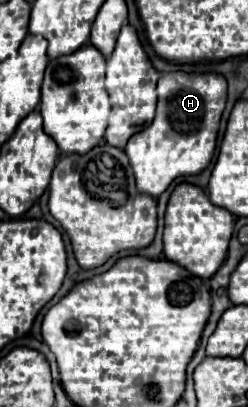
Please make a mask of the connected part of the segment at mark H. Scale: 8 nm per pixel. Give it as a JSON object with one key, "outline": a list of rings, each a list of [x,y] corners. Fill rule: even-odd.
{"outline":[[[166,72],[158,80],[158,108],[150,126],[128,140],[126,154],[130,158],[136,186],[142,194],[160,196],[174,178],[200,174],[212,160],[216,134],[226,106],[226,78],[222,74],[186,74]]]}

